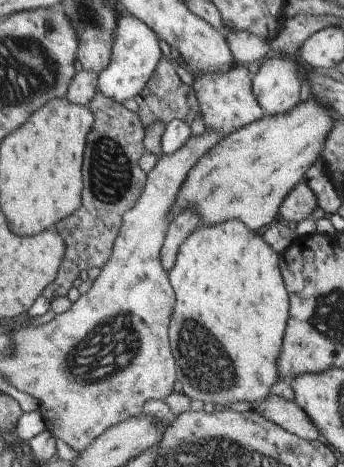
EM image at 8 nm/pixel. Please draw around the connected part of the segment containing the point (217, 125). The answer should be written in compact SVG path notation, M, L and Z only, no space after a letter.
M238 63L229 72L221 72L220 74L198 73L194 78L193 86L197 91L197 100L206 128L216 130L221 134L221 137L240 131L243 127L260 121L266 116L266 112L254 93L253 79L250 79L248 69L239 66Z

